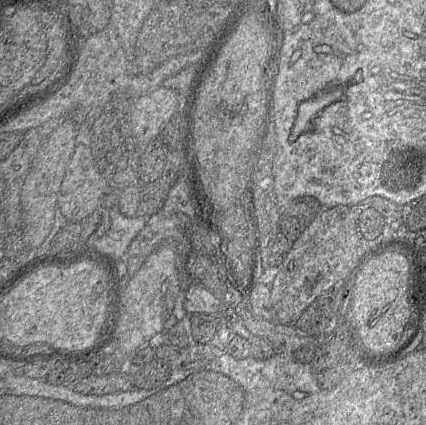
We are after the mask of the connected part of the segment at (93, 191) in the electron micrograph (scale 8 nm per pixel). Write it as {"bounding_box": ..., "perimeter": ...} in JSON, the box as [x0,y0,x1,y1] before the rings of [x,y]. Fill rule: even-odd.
{"bounding_box":[57,143,109,222],"perimeter":[[[78,143],[68,163],[60,186],[57,206],[68,222],[82,222],[99,206],[101,197],[109,190],[108,183],[98,172],[88,143]]]}

